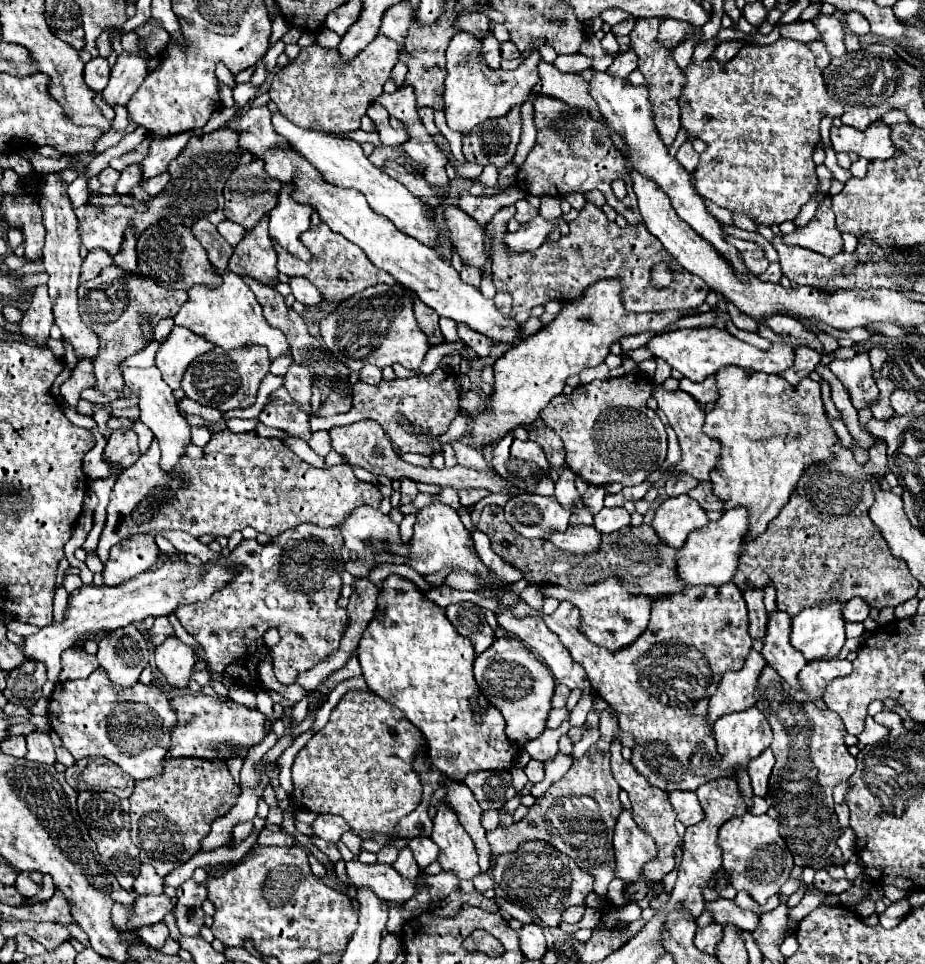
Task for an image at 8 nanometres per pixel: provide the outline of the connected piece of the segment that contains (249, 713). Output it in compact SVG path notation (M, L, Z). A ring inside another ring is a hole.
M183 694L171 700L171 708L177 714L177 726L171 730L171 746L167 756L199 756L199 758L221 758L229 760L237 756L231 744L245 748L259 744L265 734L265 716L259 710L249 710L237 702L219 702L207 694Z

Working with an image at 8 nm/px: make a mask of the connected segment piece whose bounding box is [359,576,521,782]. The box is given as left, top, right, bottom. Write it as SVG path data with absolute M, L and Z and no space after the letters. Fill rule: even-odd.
M389 576L385 580L385 590L379 594L379 610L383 610L383 618L377 616L371 620L359 642L359 662L367 686L379 698L399 708L405 718L423 732L433 766L455 782L463 782L465 776L473 770L509 770L521 754L521 746L511 742L505 734L503 716L499 710L495 710L495 706L487 704L487 698L483 698L473 678L475 652L471 642L457 634L441 610L461 600L477 602L477 596L475 592L459 592L449 586L439 586L421 594L421 590L417 590L411 580Z

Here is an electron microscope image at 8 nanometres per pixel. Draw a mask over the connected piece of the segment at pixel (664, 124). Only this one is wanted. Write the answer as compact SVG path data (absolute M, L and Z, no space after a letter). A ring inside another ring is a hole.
M645 18L645 20L637 20L631 36L633 42L633 50L639 56L639 72L649 80L649 94L651 94L651 104L653 104L653 116L655 116L655 126L659 130L659 136L663 138L663 142L667 146L673 144L681 122L679 122L679 94L683 90L683 82L685 82L685 72L675 64L675 60L671 58L671 52L665 50L655 38L657 38L657 30L659 30L659 20L663 18Z

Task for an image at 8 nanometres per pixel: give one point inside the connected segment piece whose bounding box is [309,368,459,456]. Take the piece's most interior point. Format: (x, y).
(413, 412)

